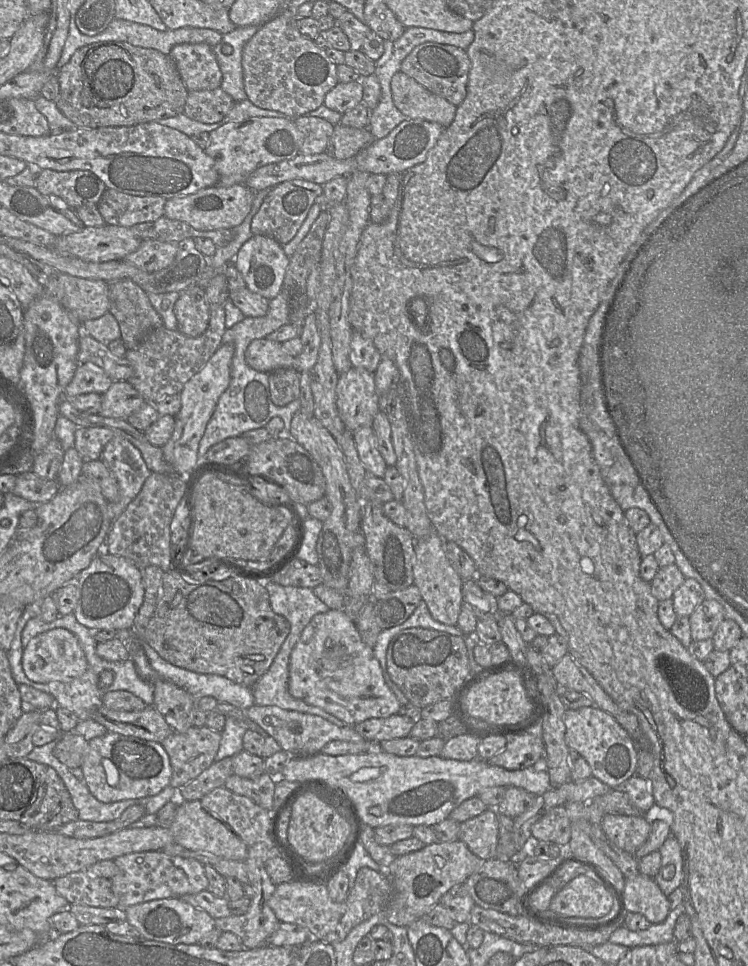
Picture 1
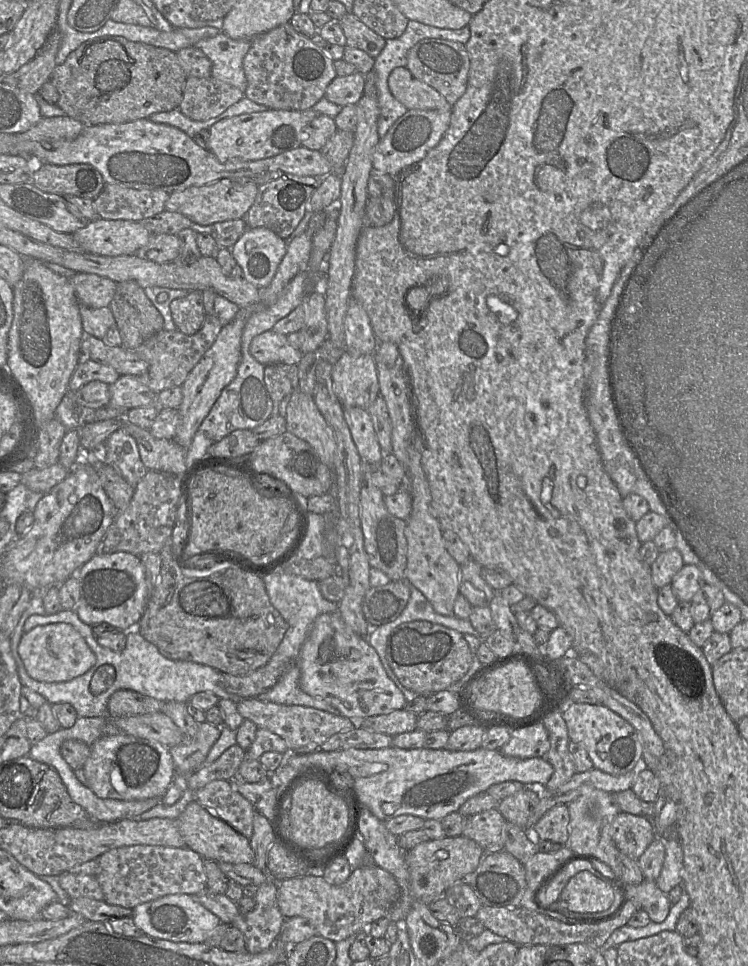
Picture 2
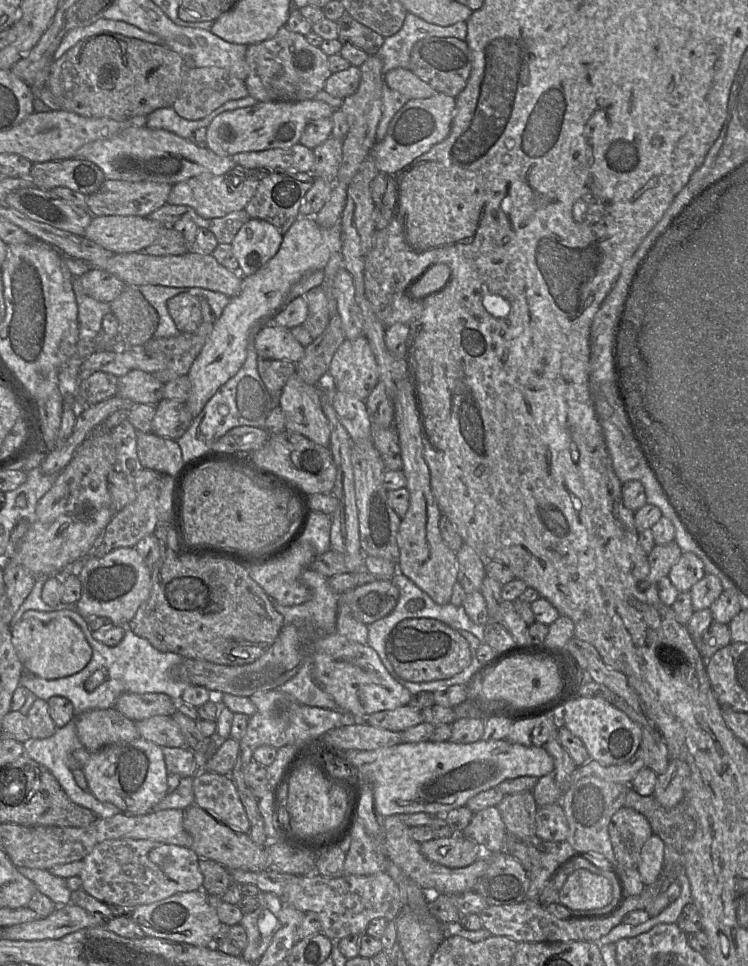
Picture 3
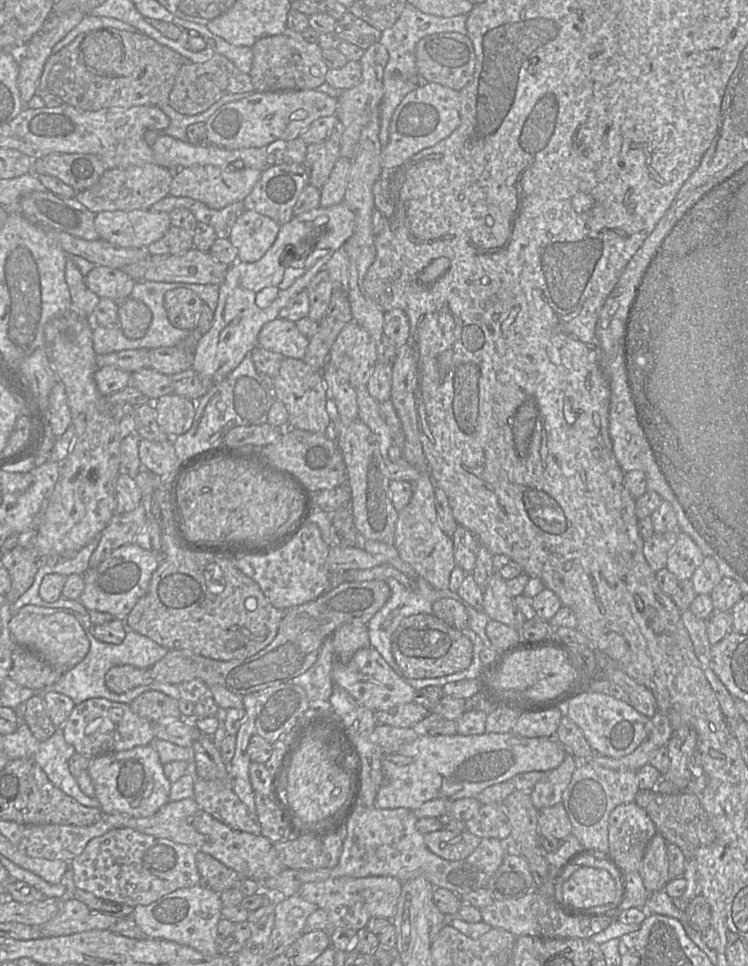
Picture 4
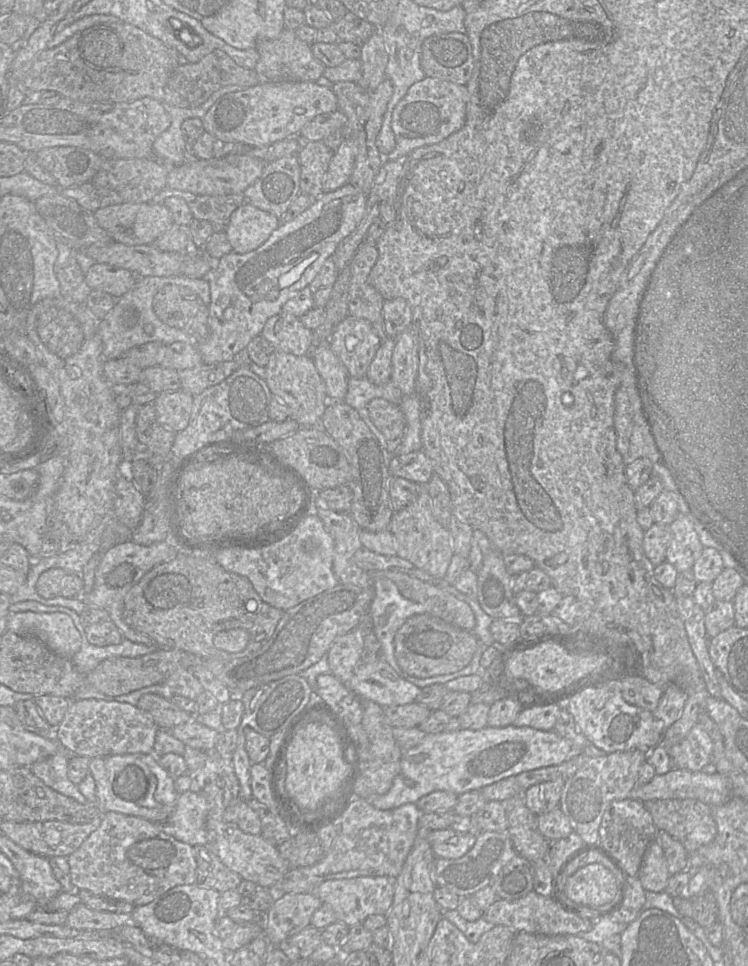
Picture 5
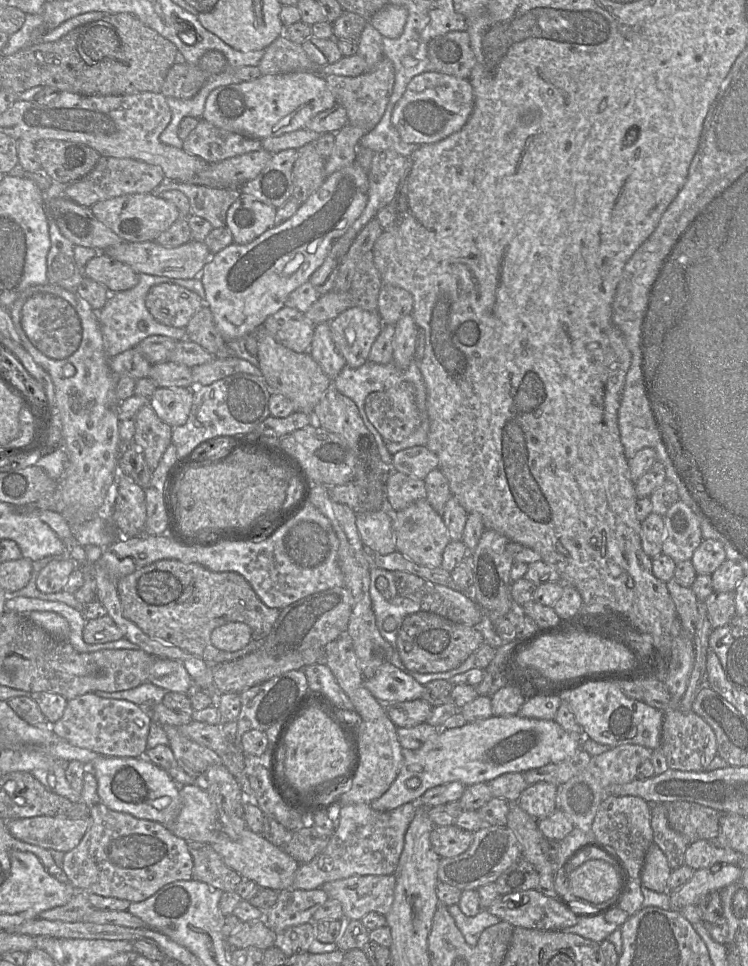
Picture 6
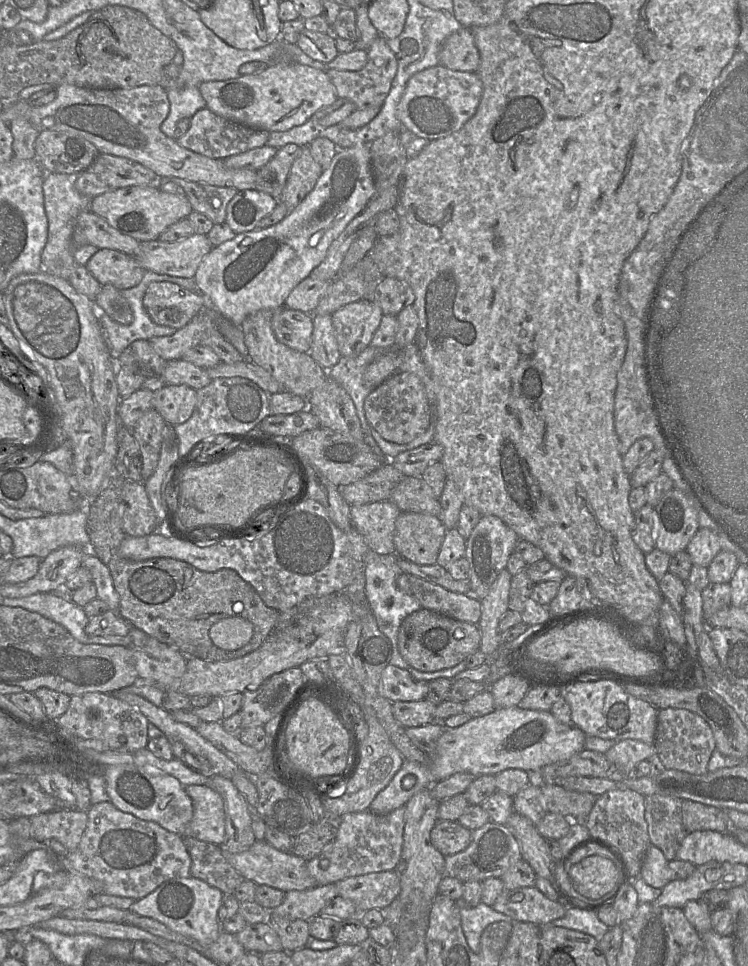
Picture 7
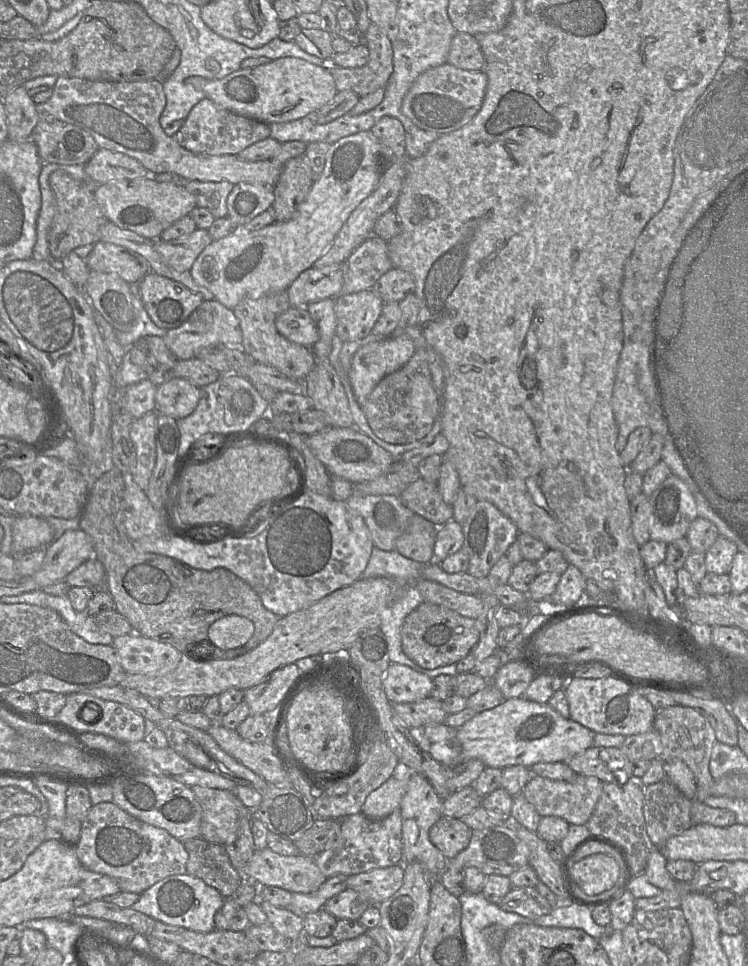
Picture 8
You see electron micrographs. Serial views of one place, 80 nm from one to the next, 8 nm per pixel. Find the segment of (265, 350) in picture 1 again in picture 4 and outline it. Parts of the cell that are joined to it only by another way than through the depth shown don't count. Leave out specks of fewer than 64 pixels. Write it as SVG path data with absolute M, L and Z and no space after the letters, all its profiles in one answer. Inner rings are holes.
M277 317L266 323L258 335L258 345L284 357L304 359L309 338L299 332L295 322Z

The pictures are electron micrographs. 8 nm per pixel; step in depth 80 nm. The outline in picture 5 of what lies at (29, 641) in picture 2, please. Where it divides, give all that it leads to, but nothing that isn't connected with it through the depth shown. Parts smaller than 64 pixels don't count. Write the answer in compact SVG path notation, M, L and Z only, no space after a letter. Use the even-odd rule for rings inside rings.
M24 611L10 613L7 629L19 635L35 635L55 654L72 658L81 648L80 632L63 613Z

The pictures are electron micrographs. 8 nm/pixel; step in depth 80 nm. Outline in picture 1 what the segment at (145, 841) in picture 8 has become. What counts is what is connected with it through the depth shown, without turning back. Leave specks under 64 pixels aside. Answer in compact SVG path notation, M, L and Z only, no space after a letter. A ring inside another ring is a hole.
M156 850L125 854L113 861L119 869L118 874L110 879L113 892L119 899L116 908L208 890L204 865L194 858L173 856Z

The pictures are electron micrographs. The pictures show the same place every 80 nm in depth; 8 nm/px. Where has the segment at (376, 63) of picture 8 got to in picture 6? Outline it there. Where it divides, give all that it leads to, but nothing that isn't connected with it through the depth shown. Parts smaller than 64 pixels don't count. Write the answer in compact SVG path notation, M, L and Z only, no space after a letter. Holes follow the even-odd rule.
M387 58L372 69L354 77L340 75L323 75L337 103L342 105L348 116L348 124L362 128L365 133L371 131L380 122L386 110L395 82L393 63Z

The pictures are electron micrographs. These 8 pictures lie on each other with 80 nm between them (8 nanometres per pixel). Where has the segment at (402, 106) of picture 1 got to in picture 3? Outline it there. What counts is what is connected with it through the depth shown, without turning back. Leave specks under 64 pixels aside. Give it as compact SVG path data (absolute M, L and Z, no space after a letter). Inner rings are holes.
M393 68L385 76L388 86L410 99L429 98L436 91L408 68Z

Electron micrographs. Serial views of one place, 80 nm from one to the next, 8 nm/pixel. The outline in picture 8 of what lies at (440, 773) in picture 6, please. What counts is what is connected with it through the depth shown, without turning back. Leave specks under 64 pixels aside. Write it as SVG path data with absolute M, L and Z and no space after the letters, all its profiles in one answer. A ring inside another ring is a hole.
M524 697L505 699L500 705L477 713L472 719L457 728L457 740L461 750L461 761L479 759L486 767L503 769L507 766L522 765L530 768L539 762L566 762L593 746L595 732L572 720L564 718L552 707ZM399 762L392 776L366 798L361 813L370 819L383 819L399 808L413 772Z

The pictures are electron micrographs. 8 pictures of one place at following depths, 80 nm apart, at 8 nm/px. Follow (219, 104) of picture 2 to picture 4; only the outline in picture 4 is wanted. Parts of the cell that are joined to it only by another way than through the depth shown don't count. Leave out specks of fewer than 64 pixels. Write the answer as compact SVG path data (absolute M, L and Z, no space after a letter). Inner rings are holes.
M215 54L203 63L184 62L170 92L168 105L181 114L195 115L207 110L224 95L252 92L254 86L250 75L241 72L224 55Z

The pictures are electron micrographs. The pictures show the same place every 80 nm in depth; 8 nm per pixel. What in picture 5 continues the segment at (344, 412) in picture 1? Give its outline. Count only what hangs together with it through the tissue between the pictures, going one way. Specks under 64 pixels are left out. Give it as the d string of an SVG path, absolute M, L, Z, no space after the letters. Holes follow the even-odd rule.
M348 315L330 337L330 348L348 371L349 377L363 378L381 344L372 325Z

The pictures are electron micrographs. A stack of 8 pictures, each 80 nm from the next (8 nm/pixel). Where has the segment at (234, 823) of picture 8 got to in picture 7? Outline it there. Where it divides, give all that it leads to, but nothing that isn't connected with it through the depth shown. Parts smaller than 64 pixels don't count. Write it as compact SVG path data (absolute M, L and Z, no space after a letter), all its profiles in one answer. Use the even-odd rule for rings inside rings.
M189 785L185 791L192 800L194 811L184 837L222 845L225 841L225 812L221 795L208 785Z

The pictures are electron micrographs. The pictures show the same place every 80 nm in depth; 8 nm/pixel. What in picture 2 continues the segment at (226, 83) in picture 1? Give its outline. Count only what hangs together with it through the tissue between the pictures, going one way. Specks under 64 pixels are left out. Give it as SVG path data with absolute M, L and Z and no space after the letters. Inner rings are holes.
M223 32L204 38L194 46L209 58L212 63L211 76L230 84L245 93L247 79L243 59L251 46L250 39L234 40Z

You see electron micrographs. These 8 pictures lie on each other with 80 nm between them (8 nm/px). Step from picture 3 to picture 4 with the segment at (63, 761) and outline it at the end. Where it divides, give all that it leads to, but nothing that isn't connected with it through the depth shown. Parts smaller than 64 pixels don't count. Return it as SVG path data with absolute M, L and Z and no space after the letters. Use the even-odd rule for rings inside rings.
M61 726L56 728L49 739L40 742L33 759L48 779L65 794L84 806L101 809L96 797L85 795L69 771L69 759L75 752L74 747L66 742Z

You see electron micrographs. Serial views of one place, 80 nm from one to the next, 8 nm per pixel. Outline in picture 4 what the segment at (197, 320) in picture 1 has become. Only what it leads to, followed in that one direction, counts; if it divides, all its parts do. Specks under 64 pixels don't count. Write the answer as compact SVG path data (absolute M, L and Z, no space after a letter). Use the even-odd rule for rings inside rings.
M175 288L164 294L164 307L170 323L182 330L193 330L203 301L187 288Z

